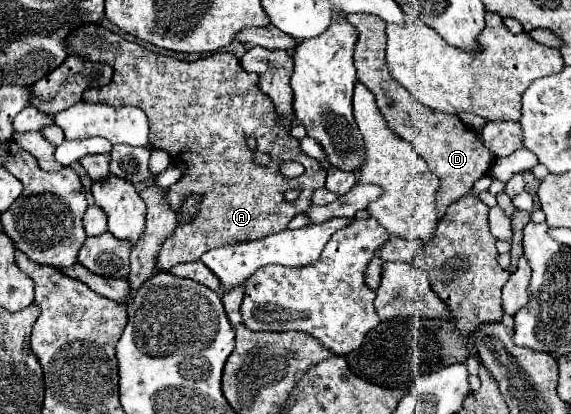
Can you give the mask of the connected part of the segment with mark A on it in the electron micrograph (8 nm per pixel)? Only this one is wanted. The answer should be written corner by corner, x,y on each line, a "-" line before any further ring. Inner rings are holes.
99,23
75,27
65,39
65,49
67,55
109,63
113,67
109,85
83,91
85,103
141,107
149,119
149,149
167,151
171,161
185,163
181,179
165,191
167,205
177,217
181,215
185,199
203,195
195,217
189,223
177,221
175,233
163,241
157,255
159,271
169,271
177,263
197,261
205,251
227,243
263,239
283,231
295,215
311,205
313,191
325,187
327,171
317,159
307,157
299,149
299,139
289,133
295,117
291,115
277,123
279,115
271,97
259,91
259,75
243,71
233,53
215,53
197,61
179,61
147,51
147,47
127,41
123,35
-
249,137
255,137
255,149
259,153
271,157
267,165
255,161
255,151
247,145
-
291,159
305,167
301,177
287,179
279,173
279,165
-
287,189
301,189
299,201
283,201

